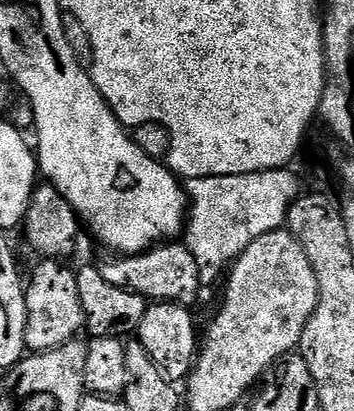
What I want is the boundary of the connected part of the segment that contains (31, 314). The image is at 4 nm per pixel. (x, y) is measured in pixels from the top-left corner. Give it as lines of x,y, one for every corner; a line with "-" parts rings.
42,259
35,265
30,279
28,275
28,282
24,287
26,292
24,341
27,352
51,351
79,338
83,330
86,318
84,305
80,305
78,277
75,268
66,266
70,265
57,259

